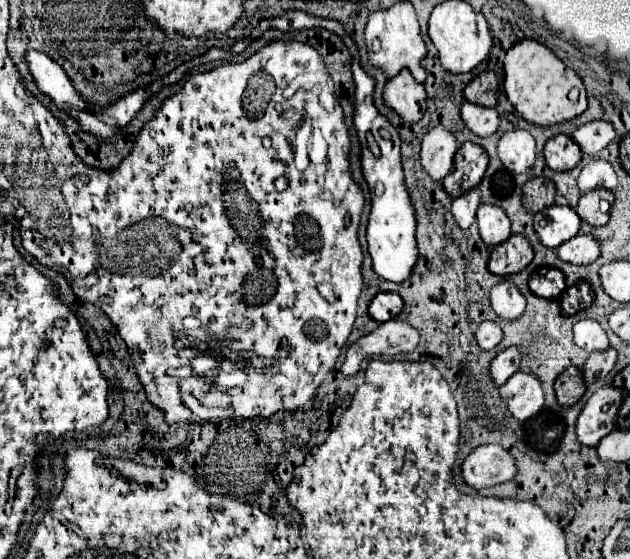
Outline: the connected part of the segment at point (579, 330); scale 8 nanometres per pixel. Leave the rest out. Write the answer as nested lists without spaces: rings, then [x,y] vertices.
[[[583,318],[583,320],[575,322],[573,334],[575,334],[575,344],[587,352],[609,348],[609,340],[607,340],[605,330],[593,318]]]

